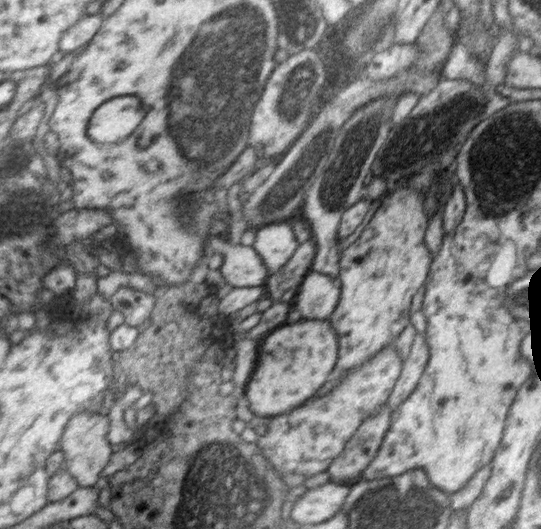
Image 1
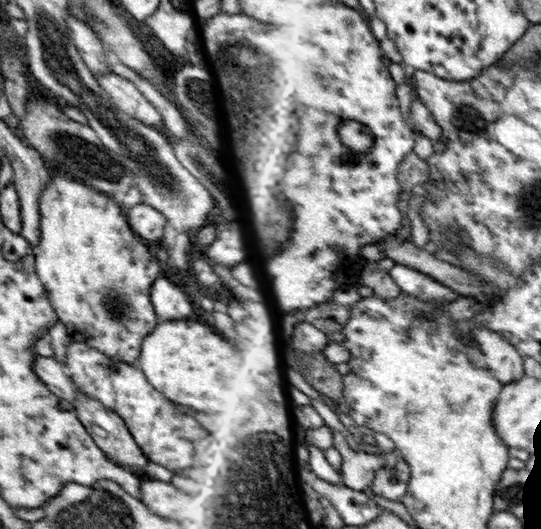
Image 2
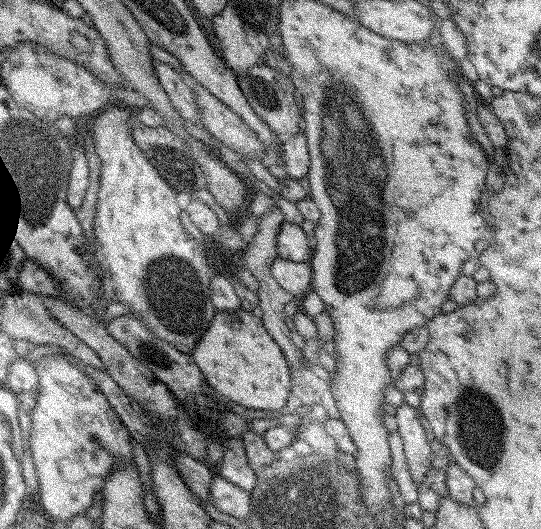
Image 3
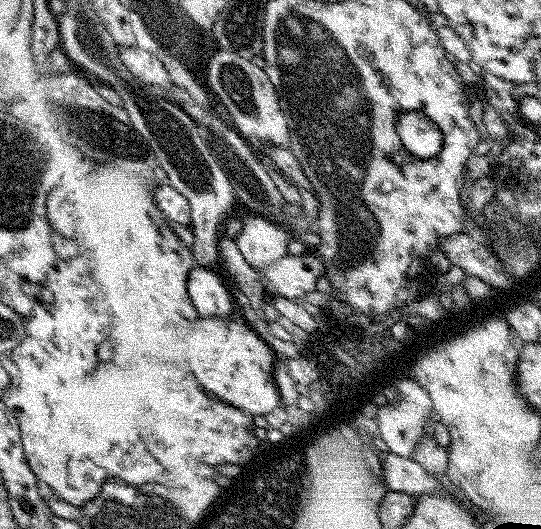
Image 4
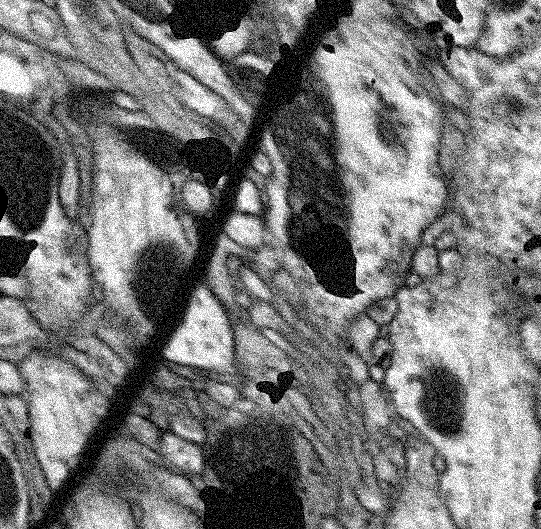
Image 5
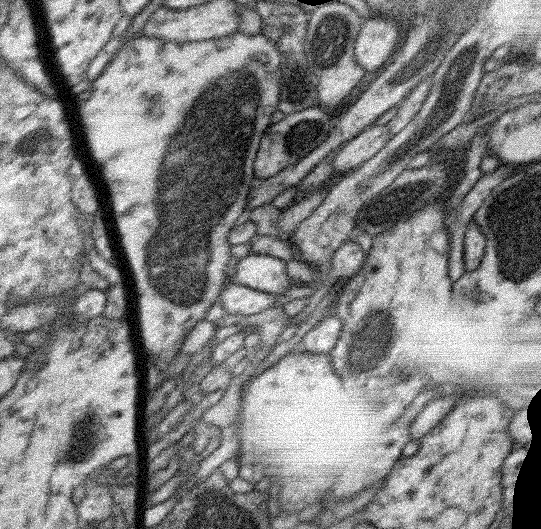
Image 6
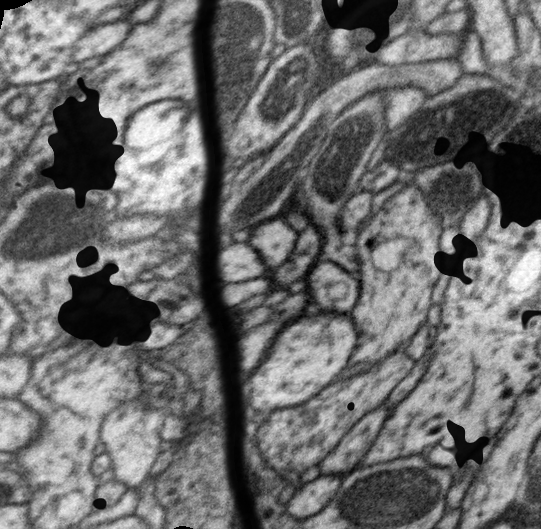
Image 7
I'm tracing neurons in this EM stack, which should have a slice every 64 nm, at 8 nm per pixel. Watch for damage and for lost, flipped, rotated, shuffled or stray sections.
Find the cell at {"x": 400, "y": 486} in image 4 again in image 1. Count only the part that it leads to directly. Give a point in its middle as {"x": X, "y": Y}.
{"x": 81, "y": 502}

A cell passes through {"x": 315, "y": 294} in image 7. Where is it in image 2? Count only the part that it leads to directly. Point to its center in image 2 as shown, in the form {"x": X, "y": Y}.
{"x": 171, "y": 304}

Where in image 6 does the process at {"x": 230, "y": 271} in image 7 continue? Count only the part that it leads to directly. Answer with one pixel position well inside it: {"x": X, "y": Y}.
{"x": 238, "y": 301}

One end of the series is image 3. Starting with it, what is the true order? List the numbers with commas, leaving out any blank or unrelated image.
3, 5, 6, 2, 4, 1, 7

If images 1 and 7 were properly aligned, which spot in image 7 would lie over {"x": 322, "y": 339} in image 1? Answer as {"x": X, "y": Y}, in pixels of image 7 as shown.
{"x": 345, "y": 326}

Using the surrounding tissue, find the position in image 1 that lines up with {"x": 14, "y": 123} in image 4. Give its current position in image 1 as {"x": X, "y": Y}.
{"x": 501, "y": 113}

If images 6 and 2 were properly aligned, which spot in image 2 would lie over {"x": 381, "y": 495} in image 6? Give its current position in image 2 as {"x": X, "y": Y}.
{"x": 88, "y": 451}

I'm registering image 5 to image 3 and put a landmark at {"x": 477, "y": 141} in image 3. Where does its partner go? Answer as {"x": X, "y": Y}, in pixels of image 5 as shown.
{"x": 425, "y": 94}

